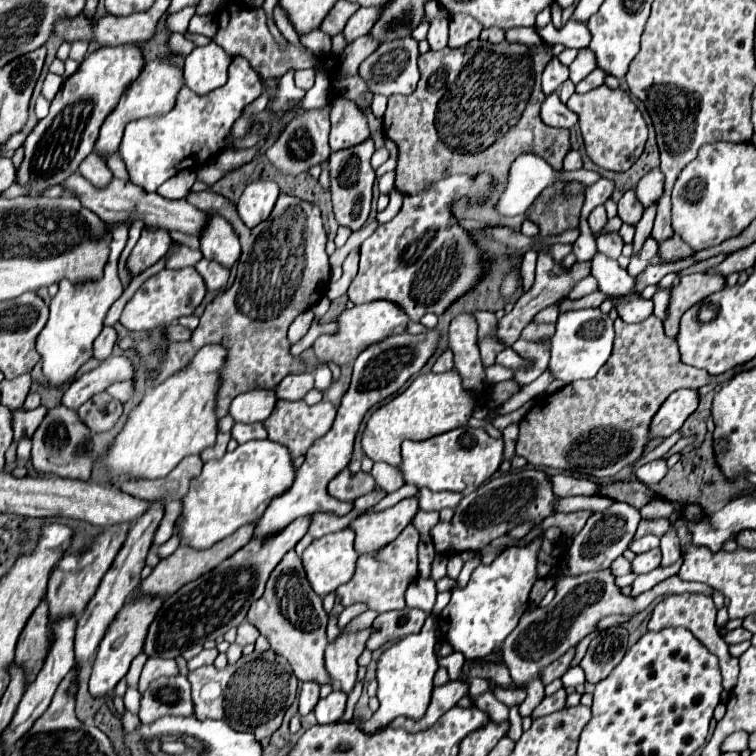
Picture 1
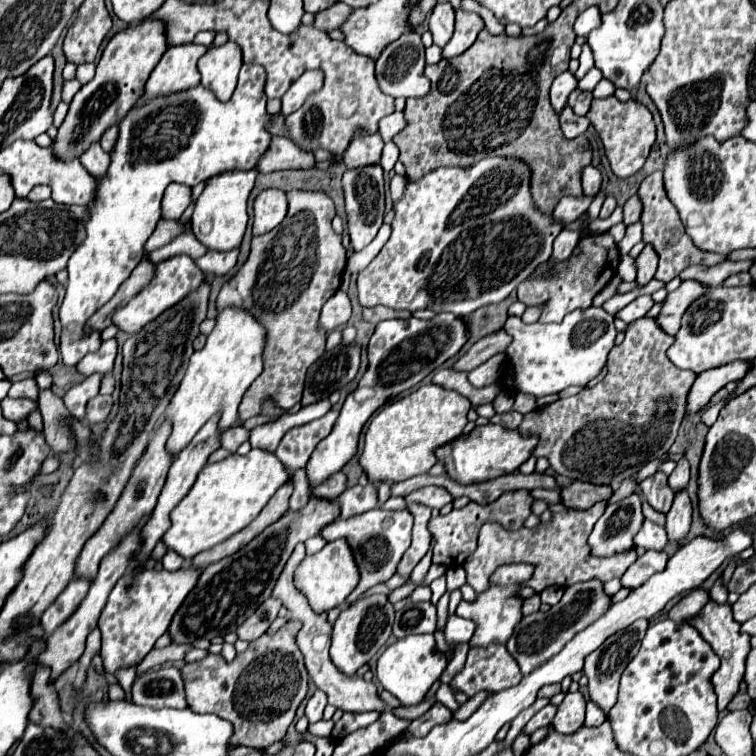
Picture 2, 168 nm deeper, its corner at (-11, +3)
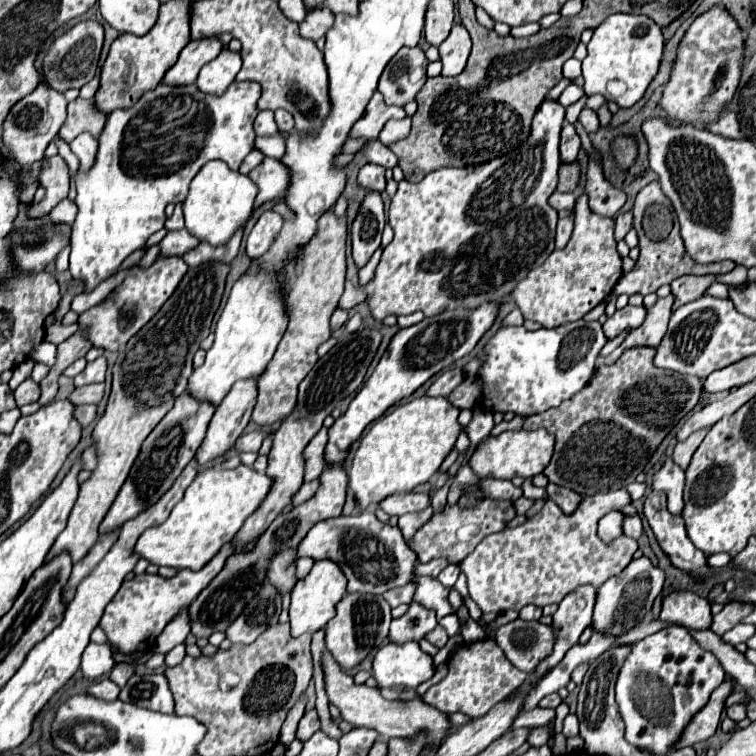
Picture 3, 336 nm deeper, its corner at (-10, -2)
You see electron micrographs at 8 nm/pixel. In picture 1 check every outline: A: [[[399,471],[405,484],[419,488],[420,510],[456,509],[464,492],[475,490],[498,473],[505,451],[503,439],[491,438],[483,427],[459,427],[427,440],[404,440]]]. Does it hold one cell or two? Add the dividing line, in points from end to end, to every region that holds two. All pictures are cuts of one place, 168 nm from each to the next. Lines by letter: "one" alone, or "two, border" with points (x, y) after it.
A: two, border (419, 489), (427, 486), (435, 491), (448, 490), (462, 493)

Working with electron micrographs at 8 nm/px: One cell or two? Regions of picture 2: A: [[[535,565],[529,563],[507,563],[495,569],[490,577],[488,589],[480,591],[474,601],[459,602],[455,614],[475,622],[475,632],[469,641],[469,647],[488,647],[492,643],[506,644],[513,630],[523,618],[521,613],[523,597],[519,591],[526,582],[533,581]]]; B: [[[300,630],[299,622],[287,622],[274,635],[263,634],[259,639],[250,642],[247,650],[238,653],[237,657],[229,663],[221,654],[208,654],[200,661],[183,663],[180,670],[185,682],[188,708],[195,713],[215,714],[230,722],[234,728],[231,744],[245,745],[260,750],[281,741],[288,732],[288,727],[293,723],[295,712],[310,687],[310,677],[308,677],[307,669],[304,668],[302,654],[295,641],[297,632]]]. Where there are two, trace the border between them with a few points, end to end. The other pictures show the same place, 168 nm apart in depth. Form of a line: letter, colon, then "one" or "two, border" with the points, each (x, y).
A: one
B: one

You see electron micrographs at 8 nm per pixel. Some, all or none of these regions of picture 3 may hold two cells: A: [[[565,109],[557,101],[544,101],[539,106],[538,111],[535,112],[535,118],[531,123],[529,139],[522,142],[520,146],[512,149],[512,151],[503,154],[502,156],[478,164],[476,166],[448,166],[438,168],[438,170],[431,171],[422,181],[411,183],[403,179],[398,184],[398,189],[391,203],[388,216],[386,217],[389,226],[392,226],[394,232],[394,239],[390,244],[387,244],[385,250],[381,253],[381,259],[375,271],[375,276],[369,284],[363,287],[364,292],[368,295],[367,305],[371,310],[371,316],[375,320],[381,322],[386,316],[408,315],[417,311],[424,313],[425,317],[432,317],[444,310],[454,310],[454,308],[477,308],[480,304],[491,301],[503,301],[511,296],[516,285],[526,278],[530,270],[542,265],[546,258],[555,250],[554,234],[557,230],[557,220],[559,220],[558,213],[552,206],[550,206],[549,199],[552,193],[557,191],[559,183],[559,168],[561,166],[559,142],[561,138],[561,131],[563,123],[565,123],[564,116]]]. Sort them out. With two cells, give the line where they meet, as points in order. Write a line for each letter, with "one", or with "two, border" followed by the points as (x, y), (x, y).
A: one

